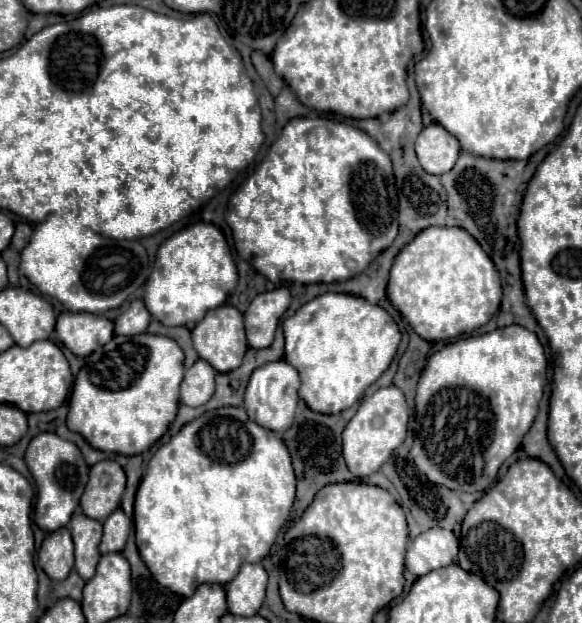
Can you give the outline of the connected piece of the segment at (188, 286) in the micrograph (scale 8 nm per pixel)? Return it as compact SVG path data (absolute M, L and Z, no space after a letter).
M196 223L178 231L158 247L154 269L146 281L144 303L162 325L192 327L208 309L222 305L236 283L238 271L224 235L212 223Z

